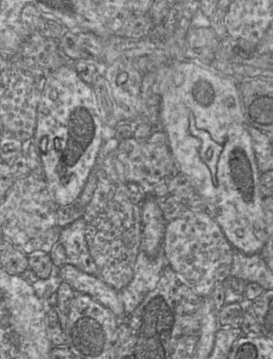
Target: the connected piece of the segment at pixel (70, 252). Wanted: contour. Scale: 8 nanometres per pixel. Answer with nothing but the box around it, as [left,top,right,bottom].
[59,218,98,276]

